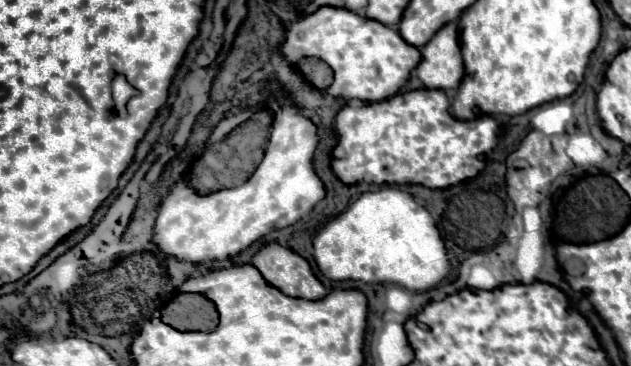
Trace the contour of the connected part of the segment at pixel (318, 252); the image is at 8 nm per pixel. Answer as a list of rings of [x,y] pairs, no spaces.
[[[402,190],[364,192],[346,212],[328,222],[314,238],[312,252],[322,276],[342,282],[398,284],[412,292],[434,288],[450,270],[442,236],[428,210]]]

